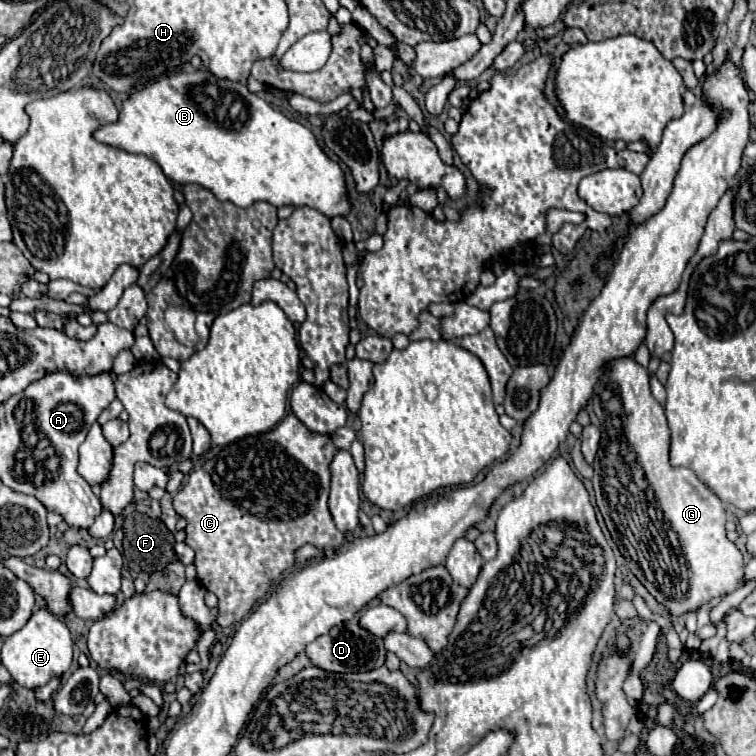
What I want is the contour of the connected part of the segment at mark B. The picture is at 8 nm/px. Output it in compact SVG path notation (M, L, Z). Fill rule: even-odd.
M207 69L165 75L141 89L135 89L123 103L119 121L95 131L95 139L127 153L145 155L163 169L167 179L183 185L201 185L219 201L231 201L237 207L251 207L257 201L265 201L275 207L313 207L329 219L347 217L351 211L343 169L327 157L319 147L317 137L307 127L275 111L245 85L217 79Z

